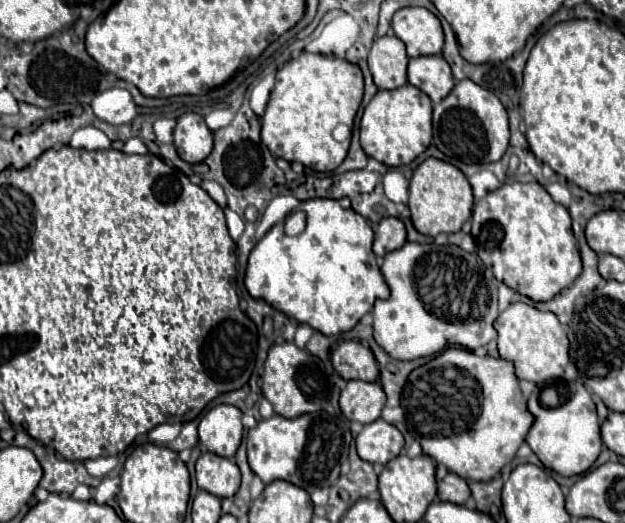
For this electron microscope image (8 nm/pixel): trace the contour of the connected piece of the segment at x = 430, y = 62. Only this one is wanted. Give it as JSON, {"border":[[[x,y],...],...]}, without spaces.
{"border":[[[443,56],[411,58],[407,68],[407,80],[415,88],[423,90],[435,104],[441,102],[455,86],[455,78]]]}

